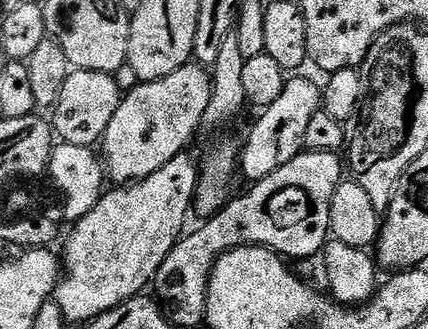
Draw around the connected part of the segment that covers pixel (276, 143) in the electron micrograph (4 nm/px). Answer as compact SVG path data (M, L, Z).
M303 75L292 76L288 80L285 91L281 91L280 97L268 109L258 114L259 118L256 119L243 149L241 145L237 169L241 177L243 173L247 183L254 183L273 175L277 167L285 167L289 159L304 152L303 136L309 128L313 115L321 109L321 89L318 84L315 86L313 82L299 76Z

